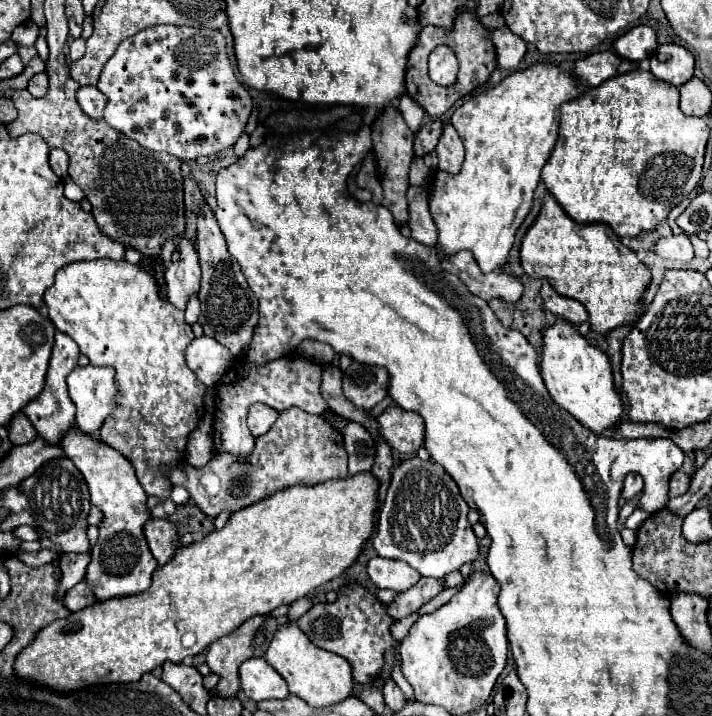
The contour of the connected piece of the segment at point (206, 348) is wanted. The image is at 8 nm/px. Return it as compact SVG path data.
M206 335L194 339L186 349L186 365L206 387L214 387L232 363L232 353L216 339L208 339Z

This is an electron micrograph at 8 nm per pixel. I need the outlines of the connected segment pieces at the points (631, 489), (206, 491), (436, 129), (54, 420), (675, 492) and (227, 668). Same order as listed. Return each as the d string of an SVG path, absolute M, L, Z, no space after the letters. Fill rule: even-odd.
M628 473L622 487L622 499L632 499L636 493L642 491L642 477L638 473Z
M298 407L280 411L276 423L256 439L256 449L244 461L232 459L232 455L214 455L204 467L180 463L176 467L162 465L160 471L164 471L172 485L184 487L208 517L216 517L220 511L238 511L284 487L316 485L328 479L348 477L342 433L318 415L310 415Z
M434 121L434 123L426 123L420 127L420 131L416 133L416 141L414 141L414 153L416 157L424 157L430 151L434 151L438 139L442 133L442 121Z
M56 333L56 341L54 341L54 349L52 349L52 359L50 359L50 367L48 367L48 373L46 373L46 387L42 391L42 395L38 395L26 409L26 417L32 421L32 425L36 427L38 435L44 437L48 443L60 443L62 437L64 437L64 431L70 431L70 427L74 427L76 419L76 407L68 395L68 389L66 389L66 377L68 373L78 365L78 357L80 357L80 351L78 351L78 345L64 333Z
M676 471L676 473L670 477L668 497L678 497L678 495L682 495L682 493L688 489L688 483L690 483L690 477L688 477L684 471Z
M256 615L248 621L244 621L238 629L234 629L230 635L220 637L218 641L214 641L206 653L206 663L212 669L212 673L220 675L220 683L218 683L218 695L220 697L232 697L238 693L240 689L240 681L238 681L238 665L244 659L250 657L262 657L270 645L270 641L274 639L278 631L278 619L272 615Z

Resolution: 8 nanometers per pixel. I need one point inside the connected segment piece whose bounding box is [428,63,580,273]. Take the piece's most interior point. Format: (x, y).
(508, 130)

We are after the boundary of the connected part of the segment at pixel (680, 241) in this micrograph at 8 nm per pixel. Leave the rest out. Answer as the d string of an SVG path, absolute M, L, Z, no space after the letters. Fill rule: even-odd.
M670 235L662 237L656 245L654 251L664 257L664 259L676 259L676 261L692 261L694 259L694 249L688 239L688 235Z

